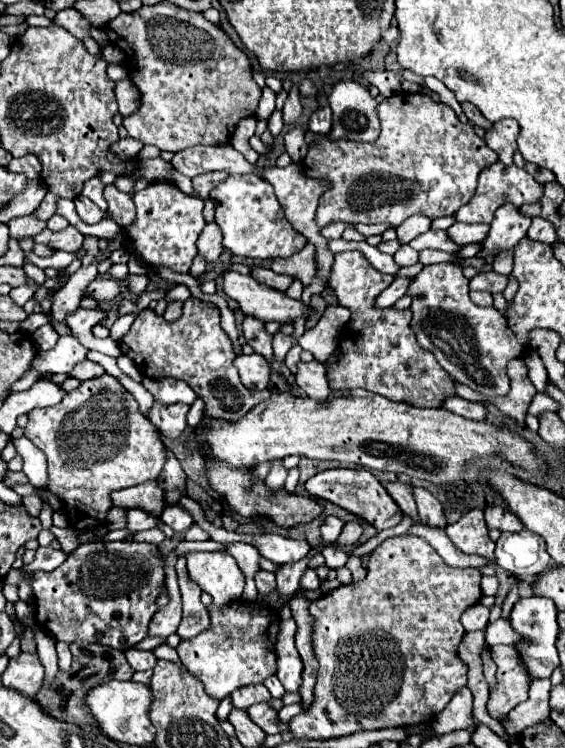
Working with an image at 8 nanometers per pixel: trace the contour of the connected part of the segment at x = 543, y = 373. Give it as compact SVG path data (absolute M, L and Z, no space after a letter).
M529 349L529 351L525 351L523 361L525 361L527 369L529 369L529 379L531 379L531 383L535 385L535 389L541 391L541 393L545 393L545 385L547 385L547 369L545 369L545 365L543 365L539 353L533 351L533 349Z

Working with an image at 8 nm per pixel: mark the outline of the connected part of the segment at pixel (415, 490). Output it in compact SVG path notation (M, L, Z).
M411 485L411 493L417 501L417 509L419 509L419 517L423 523L427 525L433 525L437 527L437 523L441 523L441 527L447 525L445 517L443 517L443 507L441 503L425 489L425 487L417 487L417 485Z

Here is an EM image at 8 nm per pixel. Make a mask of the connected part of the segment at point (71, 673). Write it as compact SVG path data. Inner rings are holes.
M73 643L71 653L73 653L71 669L67 673L57 673L57 677L53 679L53 685L49 689L41 687L41 691L37 693L37 703L47 713L55 713L55 719L61 719L67 723L77 723L77 725L97 727L97 723L93 723L93 719L89 719L89 711L85 711L85 705L83 705L85 691L89 691L89 687L95 687L95 685L111 681L111 679L127 681L127 679L131 679L133 669L129 667L125 653L111 649L111 647L101 647L101 645L93 645L93 643Z

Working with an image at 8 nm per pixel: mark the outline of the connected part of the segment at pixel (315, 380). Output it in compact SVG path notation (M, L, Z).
M309 361L309 363L299 363L297 365L297 373L295 373L295 381L299 385L299 389L317 399L317 401L323 401L329 397L331 393L331 387L329 387L329 379L327 379L327 371L321 363L317 361Z

